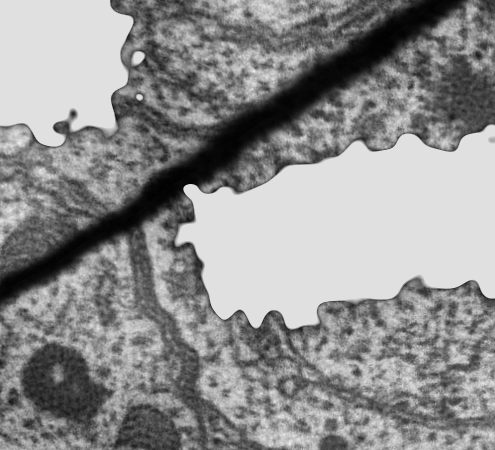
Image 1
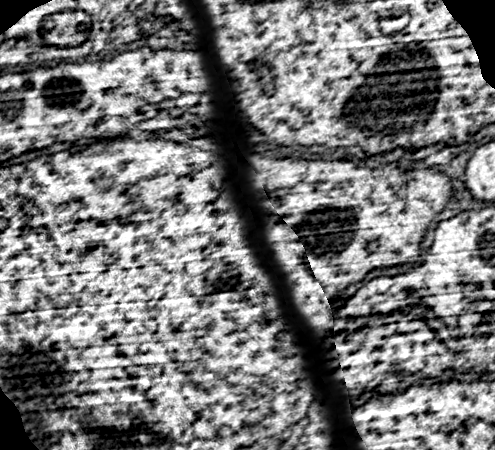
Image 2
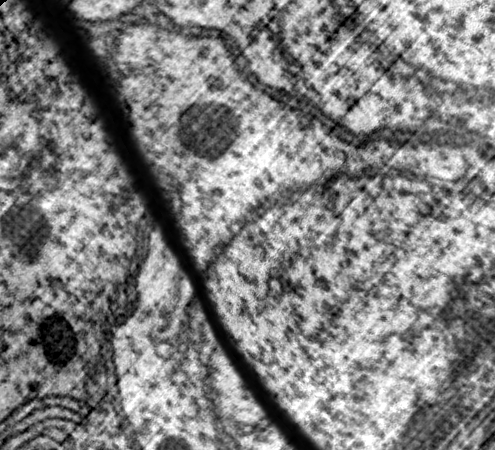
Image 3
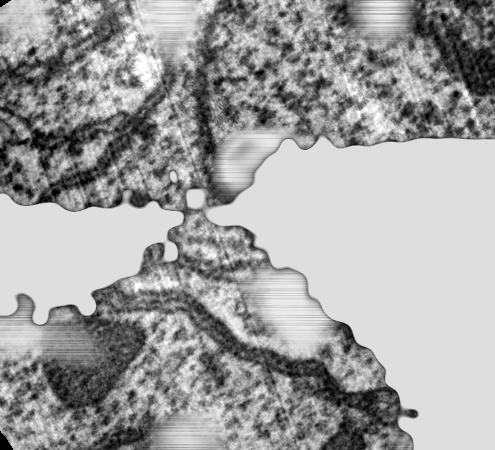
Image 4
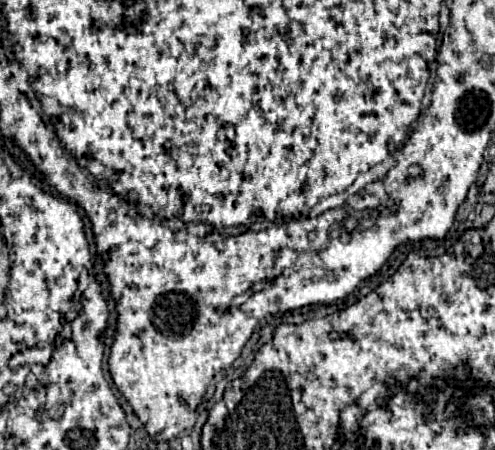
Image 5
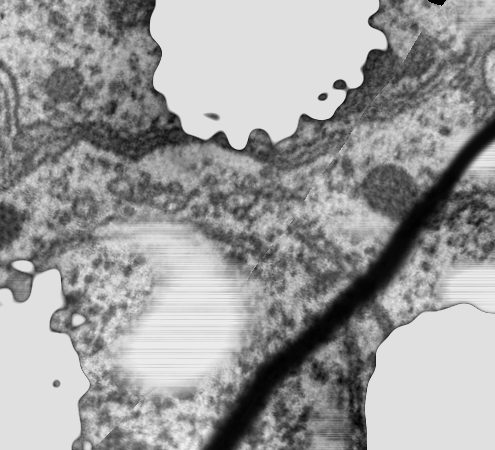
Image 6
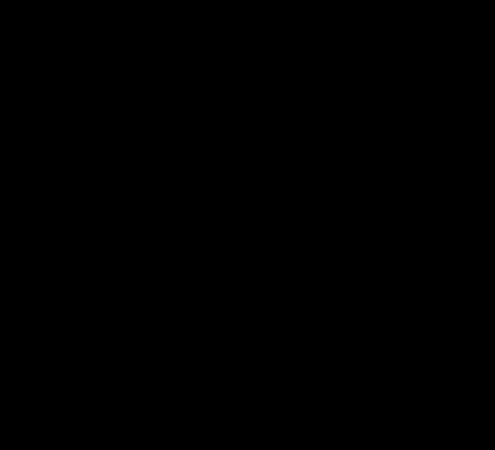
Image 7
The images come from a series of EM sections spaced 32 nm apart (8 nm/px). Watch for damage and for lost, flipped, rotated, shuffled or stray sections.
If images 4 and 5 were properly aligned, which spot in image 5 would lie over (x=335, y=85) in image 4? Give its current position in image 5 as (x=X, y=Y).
(x=182, y=73)

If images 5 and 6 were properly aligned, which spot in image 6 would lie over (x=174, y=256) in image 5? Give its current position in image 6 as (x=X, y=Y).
(x=359, y=240)

